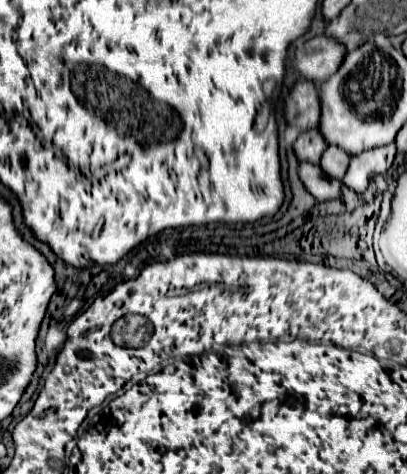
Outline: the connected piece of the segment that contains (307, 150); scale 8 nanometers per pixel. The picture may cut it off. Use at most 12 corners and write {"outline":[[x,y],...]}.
{"outline":[[318,129],[300,133],[292,145],[298,161],[318,165],[328,145]]}

